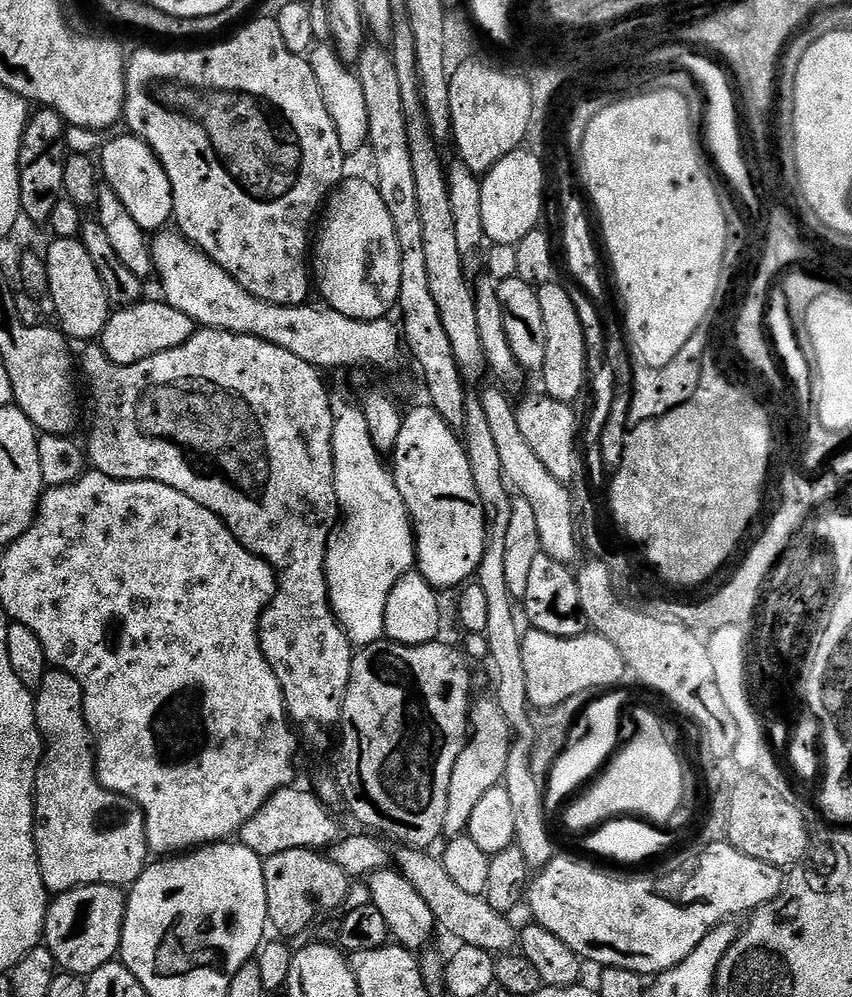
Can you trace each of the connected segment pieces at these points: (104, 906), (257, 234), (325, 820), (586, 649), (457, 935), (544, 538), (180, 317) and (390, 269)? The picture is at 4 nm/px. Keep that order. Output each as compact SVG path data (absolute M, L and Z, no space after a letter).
M81 884L80 887L72 888L69 892L59 893L48 906L48 913L44 919L43 943L50 950L50 954L54 954L57 965L63 971L87 978L94 970L117 959L127 905L125 893L115 884Z
M275 18L256 20L253 24L245 23L237 36L216 44L213 48L200 48L197 52L159 52L156 48L140 48L127 57L126 63L126 102L124 103L123 123L128 124L127 131L145 140L154 150L154 154L162 162L166 170L166 178L170 178L172 187L172 214L175 227L181 236L199 248L209 259L230 275L245 288L254 298L262 302L284 307L298 307L309 298L310 288L310 236L312 219L317 219L326 197L345 179L344 154L338 142L338 131L334 120L326 110L319 90L318 81L311 70L311 62L304 56L294 54L288 49L282 34L278 31Z
M296 786L280 788L270 799L263 804L262 810L243 825L239 833L239 841L250 850L254 850L261 858L267 858L283 852L283 850L310 848L324 850L331 847L337 840L341 839L340 824L332 817L333 812L327 805L324 805L319 795L296 789Z
M529 627L521 635L522 662L526 669L526 694L533 709L549 710L574 694L595 693L595 688L612 690L626 676L624 659L618 654L618 646L599 632L586 630L574 638L558 638L542 630Z
M407 846L397 847L394 852L395 871L401 872L422 894L426 906L430 906L430 914L434 914L439 931L449 932L456 942L466 946L478 946L478 950L486 950L493 954L508 954L513 951L518 940L518 932L505 913L494 910L490 902L483 895L470 894L463 891L447 874L446 868L439 855L422 848L409 848Z
M491 387L483 389L481 400L490 430L493 431L498 455L501 457L505 481L514 488L516 486L519 497L525 499L534 509L541 551L556 561L573 563L573 549L568 547L573 537L570 489L565 483L558 481L550 474L548 468L542 464L542 460L536 456L536 452L528 444L518 426L516 408L513 403L510 404L509 395L499 387Z
M148 298L139 304L131 304L129 308L117 307L108 317L98 344L115 364L137 364L154 354L174 350L174 346L182 346L182 342L186 342L197 332L198 325L189 315L157 300Z
M351 178L345 179L343 183L341 183L339 187L337 187L335 191L333 191L331 195L327 197L326 207L323 209L322 212L322 220L323 220L323 216L324 216L324 225L322 225L320 228L320 237L318 237L317 240L315 237L314 240L314 284L315 287L316 284L318 287L320 287L320 296L322 299L325 300L325 302L323 301L323 303L327 305L329 309L337 311L340 314L344 314L345 316L347 316L347 318L358 319L358 320L385 319L385 317L389 315L388 311L390 311L391 308L393 311L393 309L397 307L396 299L398 298L398 286L402 286L402 258L398 254L398 238L397 236L394 235L394 222L390 219L390 210L386 210L386 202L382 202L382 194L378 194L378 190L376 189L375 183L373 183L371 179L368 180L351 180Z

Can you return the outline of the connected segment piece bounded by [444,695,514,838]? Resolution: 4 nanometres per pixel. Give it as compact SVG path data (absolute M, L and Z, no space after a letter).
M491 695L473 699L470 709L470 735L464 744L458 762L454 762L454 774L450 774L450 790L446 794L446 818L444 836L463 836L470 826L470 817L474 814L479 800L488 791L501 787L506 758L509 757L513 742L512 727L506 722L506 714Z

